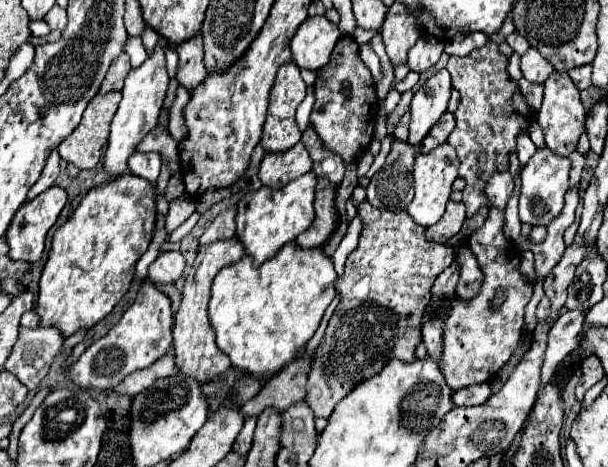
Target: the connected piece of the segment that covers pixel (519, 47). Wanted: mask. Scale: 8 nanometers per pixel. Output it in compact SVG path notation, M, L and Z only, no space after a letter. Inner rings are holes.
M511 33L509 37L507 37L507 43L513 47L513 51L515 53L519 53L519 55L523 55L531 45L529 45L529 41L523 37L523 35L519 35L519 33Z

